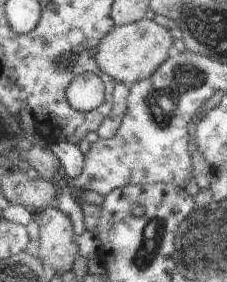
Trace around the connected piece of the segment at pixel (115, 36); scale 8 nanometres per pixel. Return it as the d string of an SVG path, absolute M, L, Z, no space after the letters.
M146 17L131 24L113 26L108 35L98 43L95 61L100 71L115 83L129 86L150 77L168 59L174 40L166 27Z

